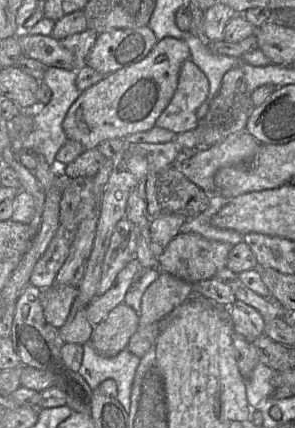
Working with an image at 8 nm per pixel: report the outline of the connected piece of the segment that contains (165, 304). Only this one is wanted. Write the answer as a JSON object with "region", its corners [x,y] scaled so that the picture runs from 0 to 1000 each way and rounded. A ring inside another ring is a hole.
{"region":[[[542,638],[481,692],[468,769],[536,752],[651,687],[651,666],[576,640]]]}

